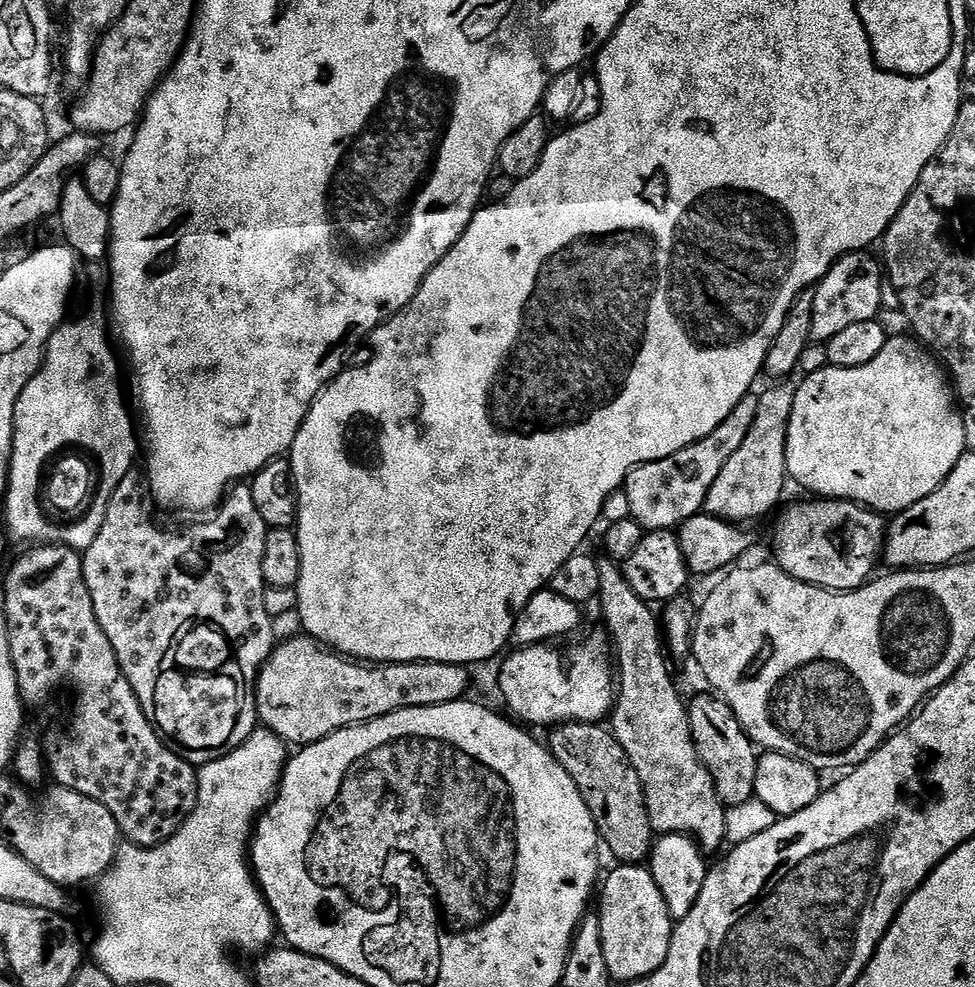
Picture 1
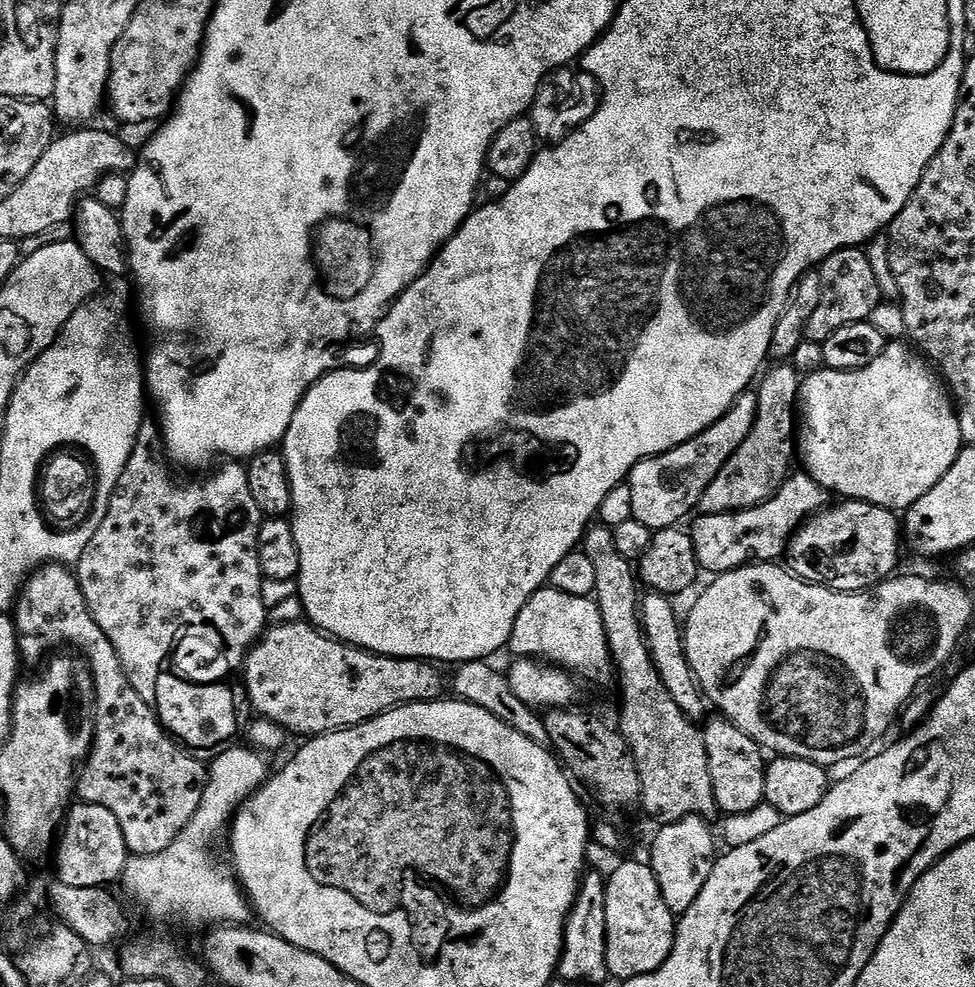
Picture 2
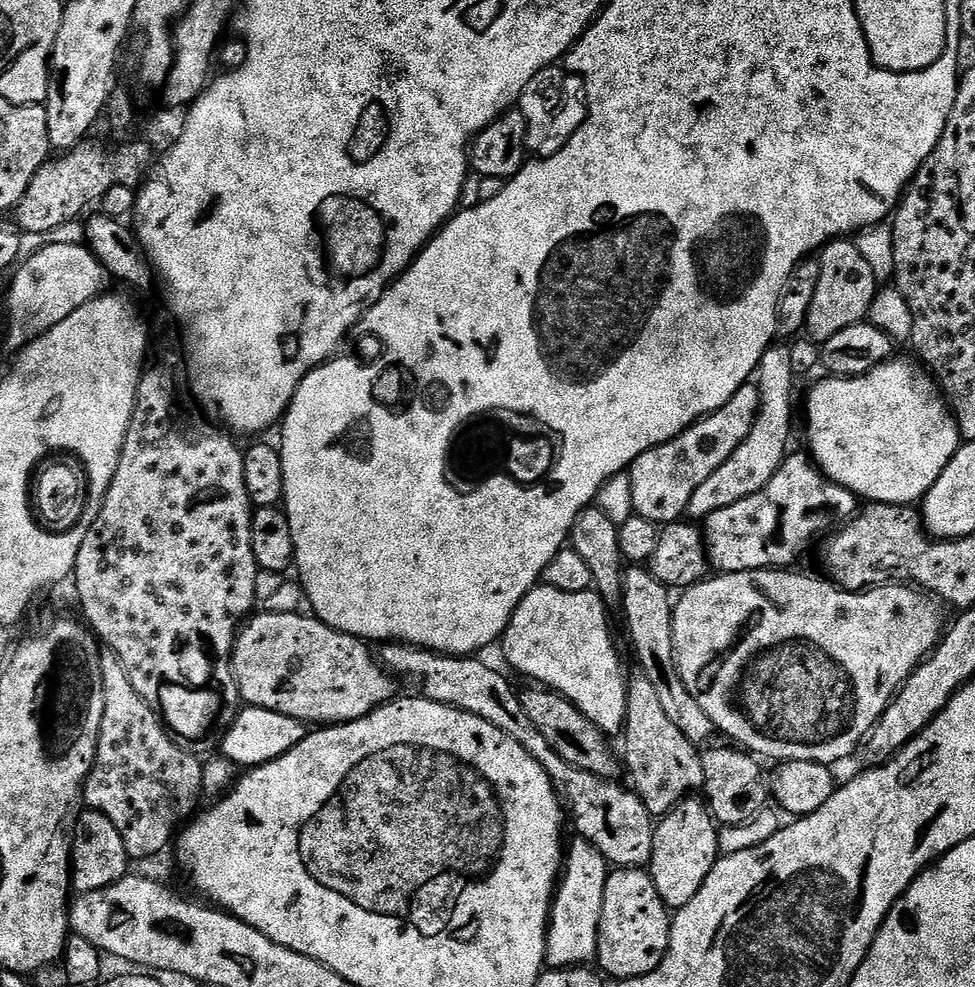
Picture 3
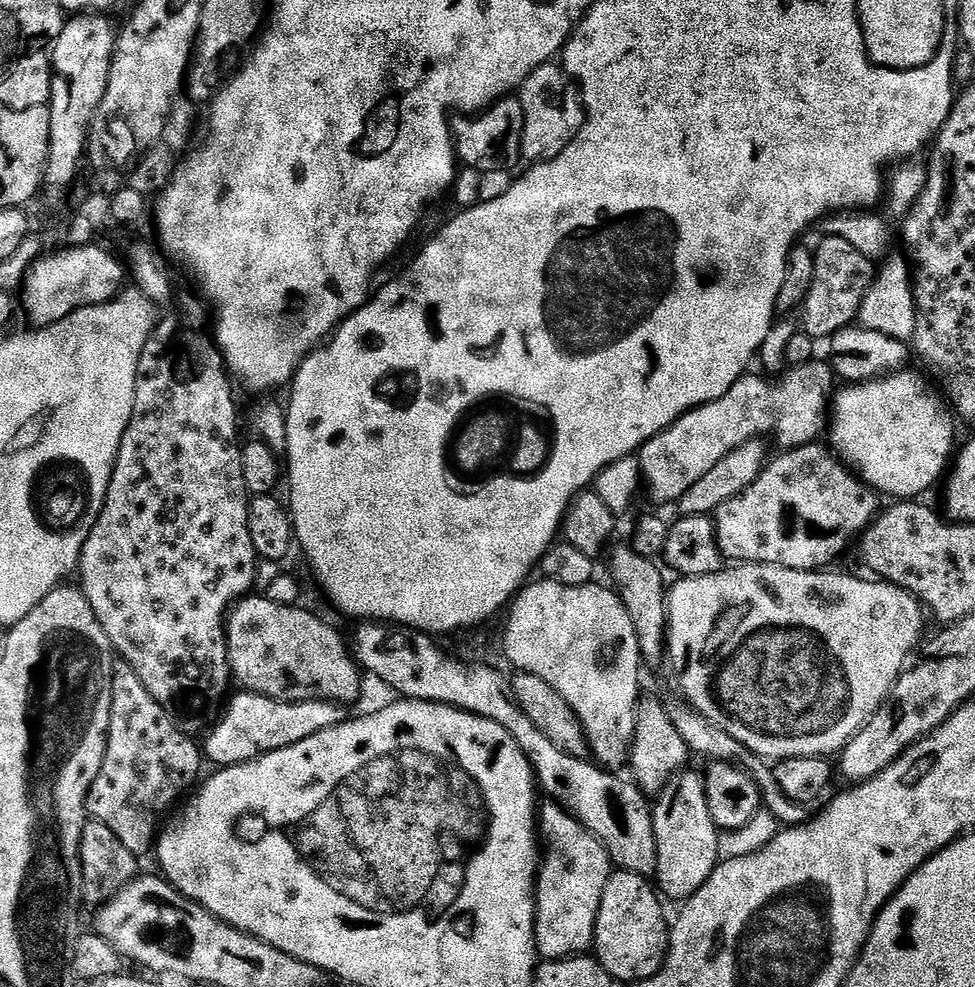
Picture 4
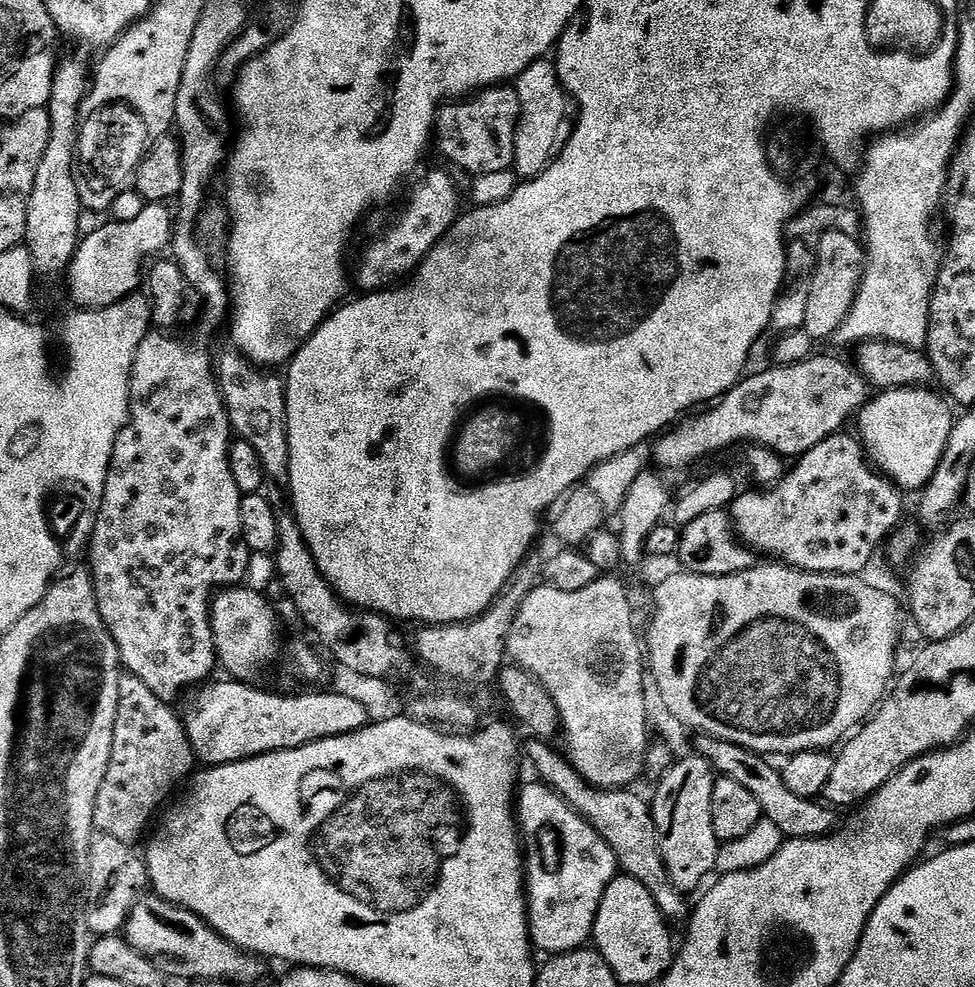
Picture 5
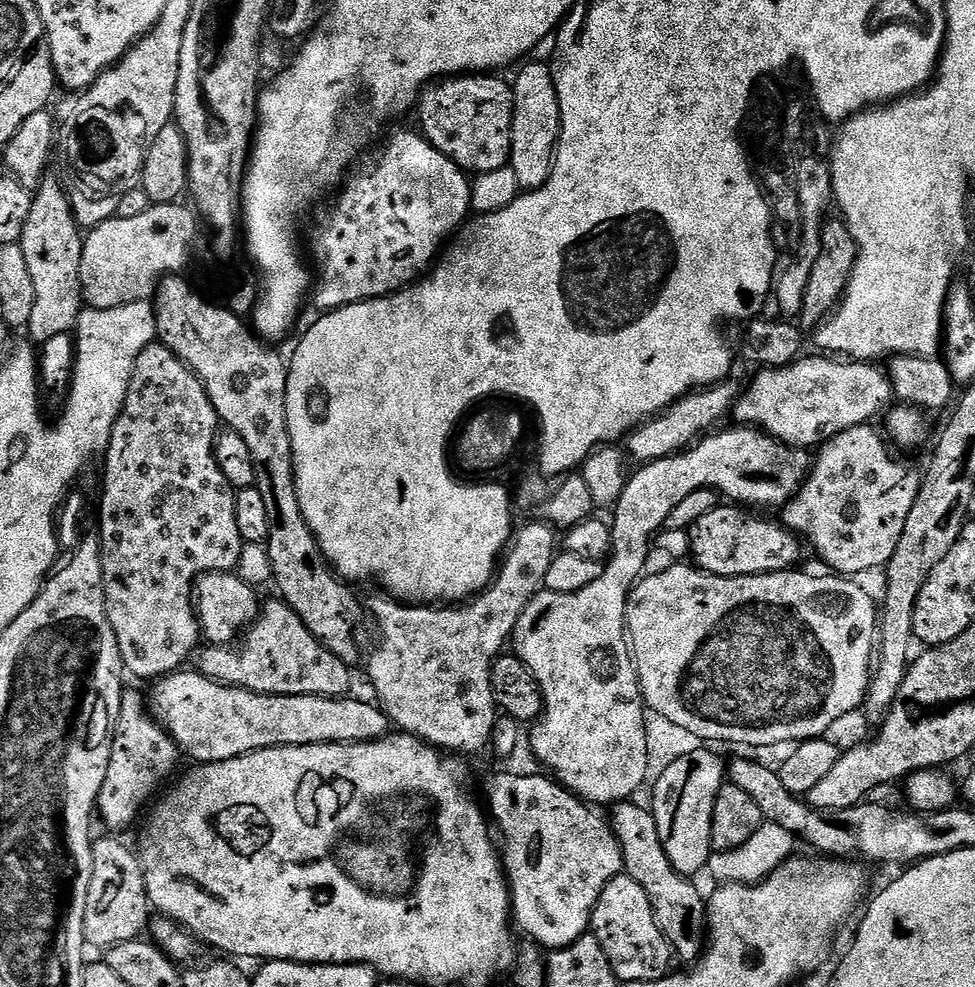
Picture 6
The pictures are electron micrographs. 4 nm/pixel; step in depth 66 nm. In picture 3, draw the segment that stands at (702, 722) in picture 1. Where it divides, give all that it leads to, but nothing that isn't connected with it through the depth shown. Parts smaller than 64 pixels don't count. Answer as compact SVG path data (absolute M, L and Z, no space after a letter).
M709 747L709 752L705 751L700 758L704 771L702 792L706 797L708 810L712 813L712 819L720 826L746 822L752 815L758 814L758 810L765 808L770 800L766 772L764 776L763 770L760 769L761 761L739 747L728 747L732 748Z

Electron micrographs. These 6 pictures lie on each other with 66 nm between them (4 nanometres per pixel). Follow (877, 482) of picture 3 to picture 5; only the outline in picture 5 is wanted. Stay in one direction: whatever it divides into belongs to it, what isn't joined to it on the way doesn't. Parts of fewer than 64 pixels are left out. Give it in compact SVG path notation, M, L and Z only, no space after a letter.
M890 388L873 395L858 412L858 439L868 459L901 490L919 490L928 485L950 438L954 412L948 409L949 401L939 391L930 389Z

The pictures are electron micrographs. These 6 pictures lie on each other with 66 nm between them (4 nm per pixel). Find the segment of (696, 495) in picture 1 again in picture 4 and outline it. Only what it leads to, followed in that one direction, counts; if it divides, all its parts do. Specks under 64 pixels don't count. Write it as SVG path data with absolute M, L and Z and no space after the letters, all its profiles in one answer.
M820 363L801 364L785 371L779 378L746 374L734 382L734 386L730 386L722 398L690 410L665 432L660 432L642 445L638 459L646 496L648 492L649 498L656 504L675 505L686 490L710 474L710 470L714 470L714 466L718 466L726 454L751 440L772 435L784 450L817 443L823 432L825 435L826 409L838 384L831 363Z

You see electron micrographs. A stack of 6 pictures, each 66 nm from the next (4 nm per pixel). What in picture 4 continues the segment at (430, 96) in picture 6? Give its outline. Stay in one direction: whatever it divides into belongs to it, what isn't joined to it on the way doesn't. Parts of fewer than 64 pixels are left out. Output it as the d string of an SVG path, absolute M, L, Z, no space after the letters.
M505 98L496 101L491 108L479 114L460 114L451 121L452 142L456 145L459 163L473 168L476 174L490 170L512 172L522 164L520 147L524 129L524 111L519 98Z

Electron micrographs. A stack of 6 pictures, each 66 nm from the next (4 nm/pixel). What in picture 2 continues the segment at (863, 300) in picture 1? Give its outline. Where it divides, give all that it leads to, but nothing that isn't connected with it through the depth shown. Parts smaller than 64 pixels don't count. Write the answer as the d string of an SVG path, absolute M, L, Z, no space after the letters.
M863 247L843 248L830 254L830 258L826 258L823 264L819 265L818 271L822 282L822 295L814 314L810 314L808 325L804 327L807 340L823 344L826 338L830 338L830 334L842 330L842 326L862 324L875 317L882 299L876 275L870 266L870 258Z

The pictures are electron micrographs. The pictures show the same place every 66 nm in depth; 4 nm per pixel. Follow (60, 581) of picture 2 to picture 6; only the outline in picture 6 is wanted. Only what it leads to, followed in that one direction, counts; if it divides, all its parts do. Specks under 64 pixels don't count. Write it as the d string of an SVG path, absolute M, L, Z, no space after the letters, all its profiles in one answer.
M132 686L125 687L122 694L122 706L116 715L116 729L112 732L110 767L106 769L106 779L102 781L102 790L98 790L98 798L96 799L96 812L99 819L100 816L104 819L104 824L108 827L105 829L116 830L112 828L130 827L139 818L140 811L144 807L147 809L153 803L152 795L156 791L159 793L165 787L163 784L168 779L170 779L169 781L173 779L172 771L179 766L180 760L182 761L180 747L176 744L172 735L150 711L150 704L146 699L145 693L143 696L136 688L132 688Z

